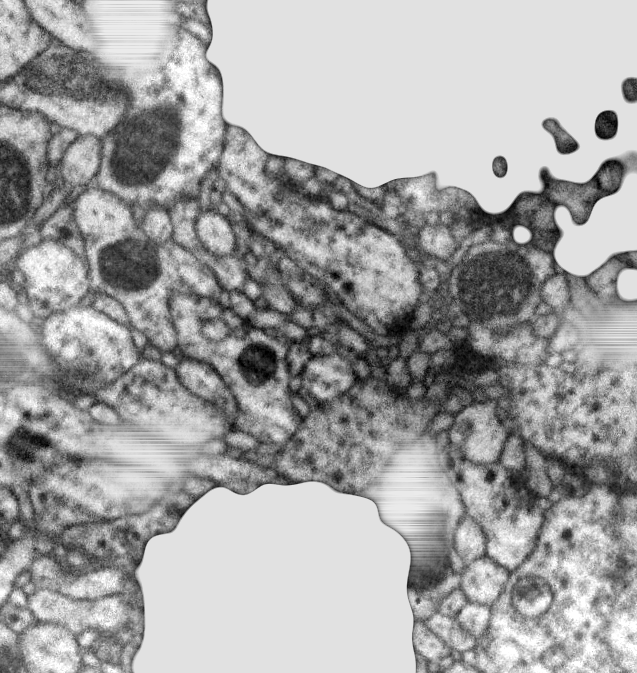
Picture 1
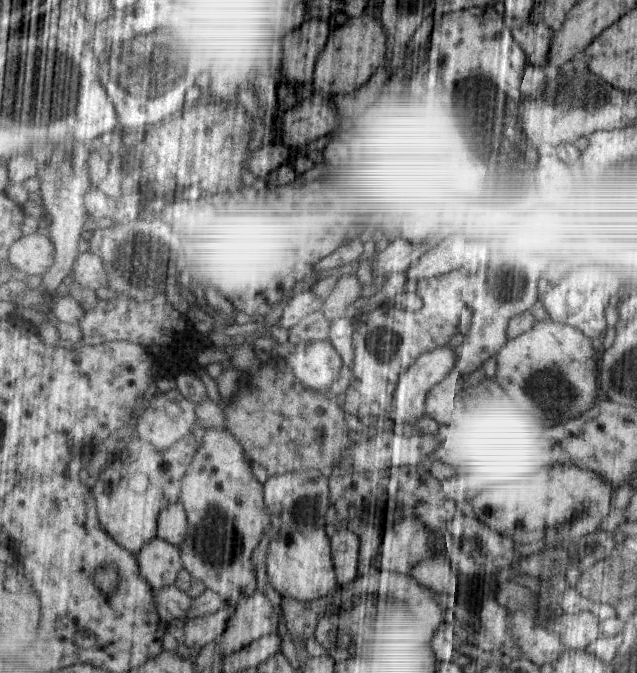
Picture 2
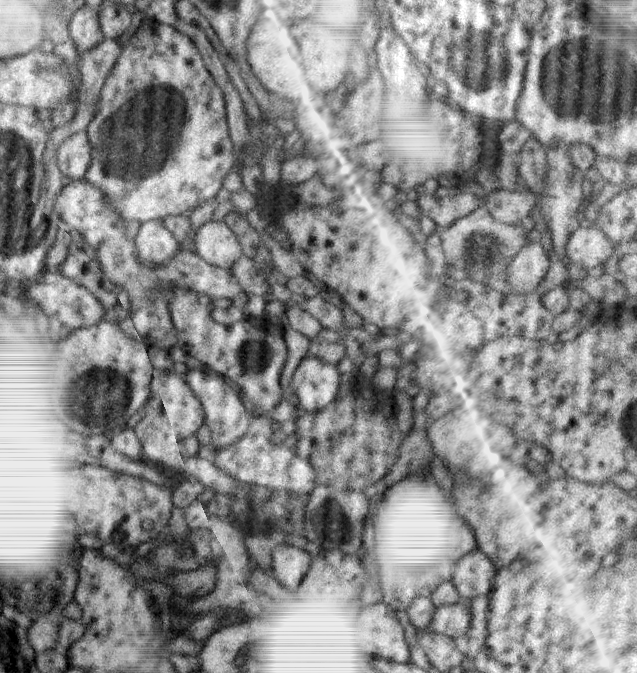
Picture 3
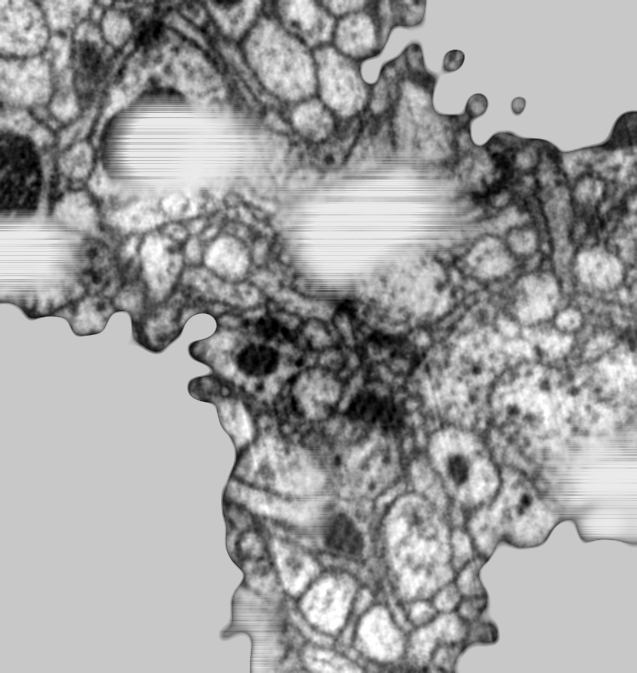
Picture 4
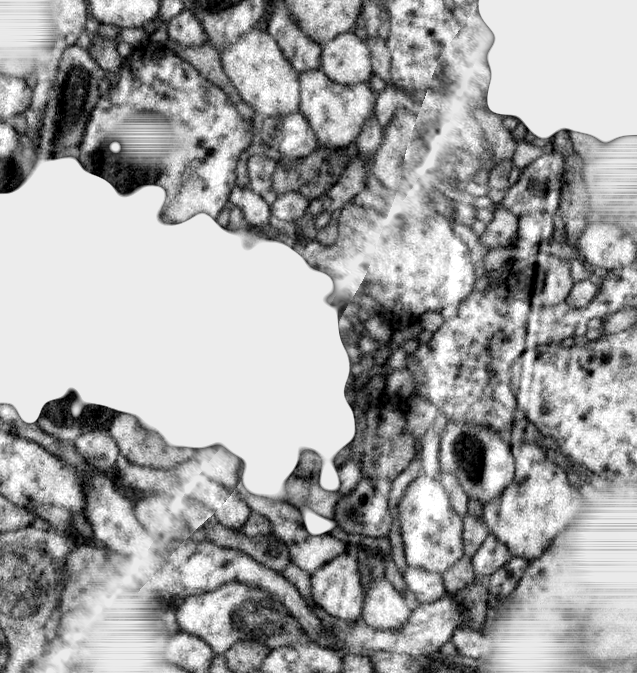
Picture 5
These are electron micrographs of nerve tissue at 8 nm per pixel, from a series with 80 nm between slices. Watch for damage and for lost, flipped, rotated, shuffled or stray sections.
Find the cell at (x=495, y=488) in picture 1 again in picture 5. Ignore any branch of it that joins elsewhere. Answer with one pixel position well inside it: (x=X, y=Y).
(x=527, y=516)

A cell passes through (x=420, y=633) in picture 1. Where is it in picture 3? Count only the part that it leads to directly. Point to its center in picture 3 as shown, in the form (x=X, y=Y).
(x=442, y=651)

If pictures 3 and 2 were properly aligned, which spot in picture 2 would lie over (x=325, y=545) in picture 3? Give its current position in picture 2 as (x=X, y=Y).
(x=309, y=532)

